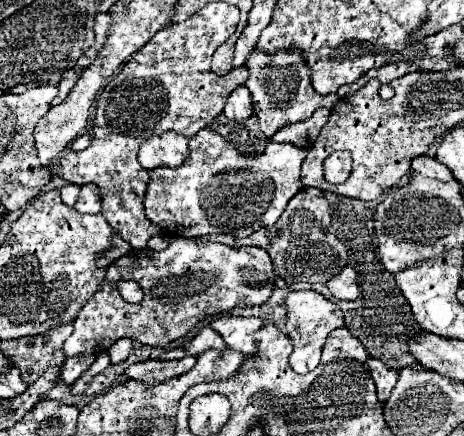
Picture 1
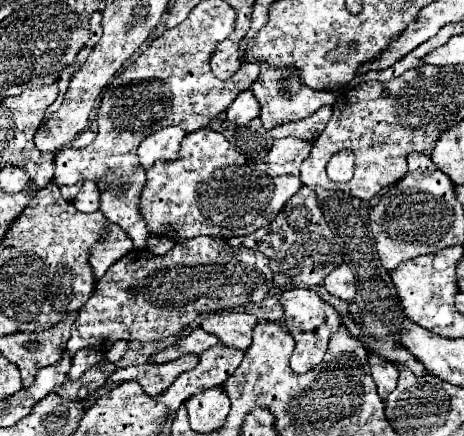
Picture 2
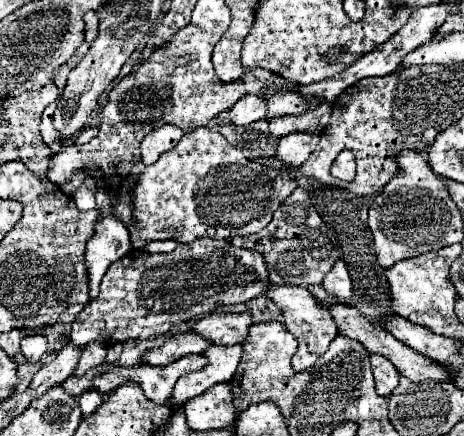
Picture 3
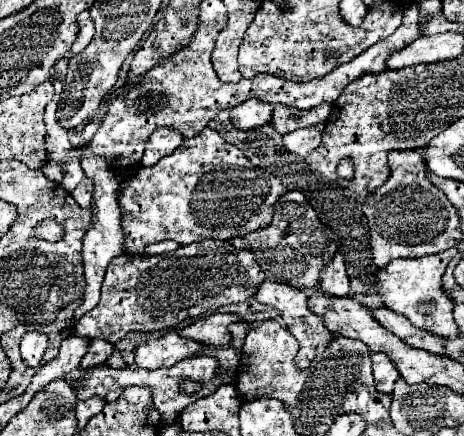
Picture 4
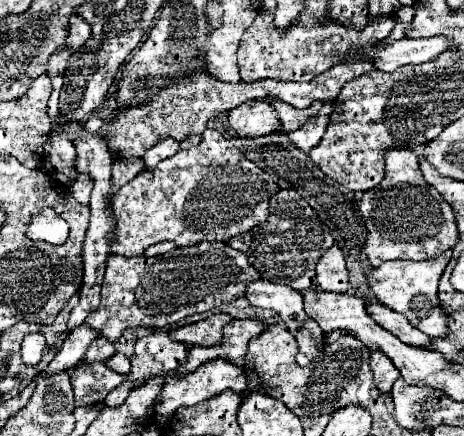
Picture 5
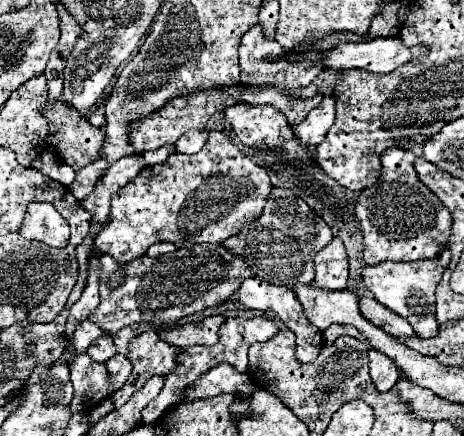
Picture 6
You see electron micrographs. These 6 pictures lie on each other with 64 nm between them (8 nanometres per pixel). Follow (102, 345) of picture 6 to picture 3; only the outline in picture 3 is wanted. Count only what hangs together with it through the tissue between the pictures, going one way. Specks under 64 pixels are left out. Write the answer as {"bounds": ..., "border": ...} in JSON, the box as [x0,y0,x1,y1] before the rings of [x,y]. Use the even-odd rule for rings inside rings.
{"bounds":[74,342,106,376],"border":[[[100,342],[84,346],[82,348],[82,354],[80,354],[80,360],[76,364],[74,376],[82,376],[86,370],[90,370],[94,366],[102,366],[104,364],[104,358],[106,358],[106,348]]]}

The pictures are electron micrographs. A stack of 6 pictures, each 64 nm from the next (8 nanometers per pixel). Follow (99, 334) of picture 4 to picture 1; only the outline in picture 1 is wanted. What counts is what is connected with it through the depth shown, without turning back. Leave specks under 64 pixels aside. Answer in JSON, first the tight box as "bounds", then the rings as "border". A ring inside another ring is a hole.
{"bounds":[64,238,274,356],"border":[[[172,238],[162,252],[144,248],[114,260],[106,270],[106,284],[74,320],[74,332],[64,342],[66,356],[98,354],[116,340],[130,338],[148,346],[166,348],[178,338],[190,334],[198,322],[208,316],[220,316],[234,308],[260,306],[274,290],[274,266],[264,248],[230,248],[214,242],[196,242],[190,238]],[[118,280],[136,280],[144,290],[140,304],[128,304],[116,292]]]}

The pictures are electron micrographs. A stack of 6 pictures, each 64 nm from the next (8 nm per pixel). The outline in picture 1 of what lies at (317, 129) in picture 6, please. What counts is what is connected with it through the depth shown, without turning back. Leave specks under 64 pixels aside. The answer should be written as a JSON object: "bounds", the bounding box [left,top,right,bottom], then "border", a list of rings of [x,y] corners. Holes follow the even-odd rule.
{"bounds":[146,128,306,238],"border":[[[204,128],[194,138],[188,140],[190,156],[188,160],[176,168],[168,170],[168,176],[162,178],[162,168],[152,170],[152,178],[146,192],[146,216],[166,228],[168,236],[182,236],[182,238],[198,238],[204,234],[232,234],[232,236],[250,236],[252,232],[274,226],[282,216],[286,204],[294,194],[302,190],[300,182],[300,166],[304,162],[306,150],[296,148],[292,144],[276,144],[268,142],[266,150],[260,154],[240,154],[234,144],[222,138],[218,132]]]}

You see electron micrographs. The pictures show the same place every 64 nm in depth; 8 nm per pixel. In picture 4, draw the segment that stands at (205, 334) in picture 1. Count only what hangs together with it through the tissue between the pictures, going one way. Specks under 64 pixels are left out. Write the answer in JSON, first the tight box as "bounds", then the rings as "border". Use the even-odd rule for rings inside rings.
{"bounds":[136,332,204,370],"border":[[[166,332],[160,340],[138,346],[136,366],[146,368],[146,370],[168,368],[184,358],[194,356],[202,348],[204,348],[204,344],[190,340],[190,338],[184,338],[178,332]]]}

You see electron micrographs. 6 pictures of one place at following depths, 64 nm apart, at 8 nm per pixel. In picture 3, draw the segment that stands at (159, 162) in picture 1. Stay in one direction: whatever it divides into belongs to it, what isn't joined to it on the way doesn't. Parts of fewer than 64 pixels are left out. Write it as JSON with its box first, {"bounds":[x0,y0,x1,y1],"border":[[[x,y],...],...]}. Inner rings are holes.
{"bounds":[140,124,184,166],"border":[[[172,124],[160,126],[160,128],[152,130],[150,134],[146,134],[146,138],[140,144],[140,154],[142,154],[144,166],[154,164],[160,154],[174,150],[174,146],[178,144],[178,140],[182,136],[184,136],[184,132]]]}

